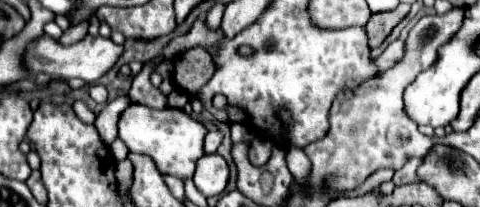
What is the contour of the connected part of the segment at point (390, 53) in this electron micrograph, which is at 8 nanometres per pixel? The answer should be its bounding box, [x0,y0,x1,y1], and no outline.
[374,40,404,70]

